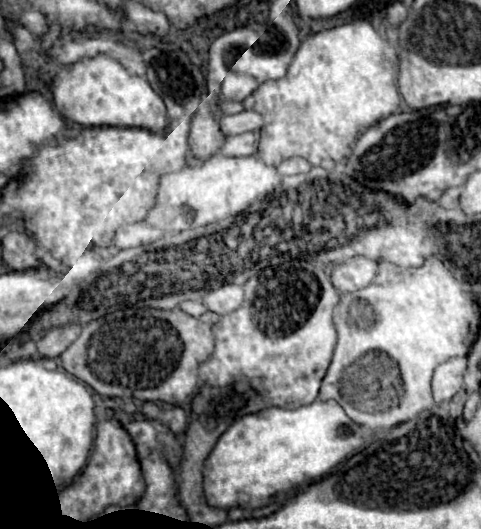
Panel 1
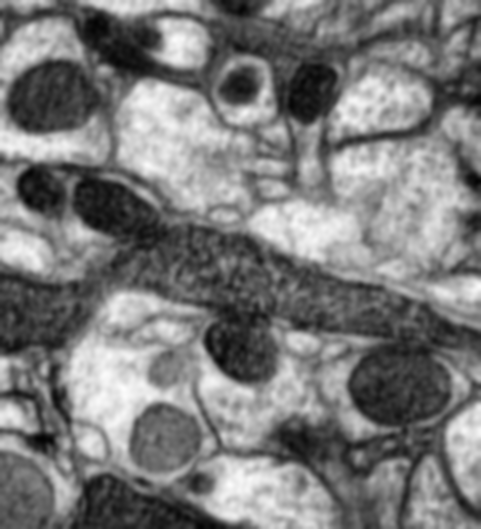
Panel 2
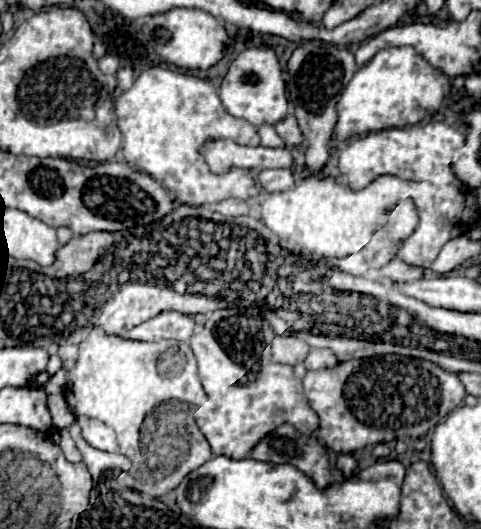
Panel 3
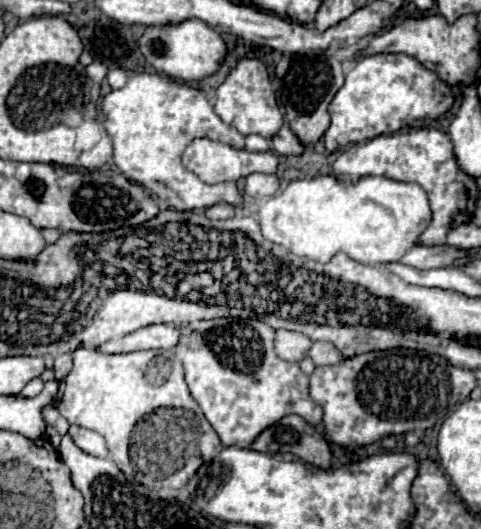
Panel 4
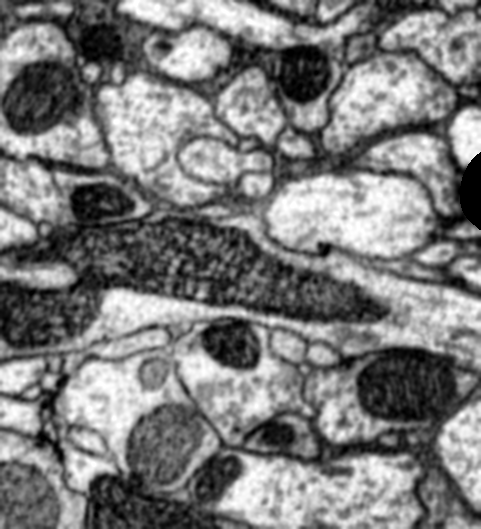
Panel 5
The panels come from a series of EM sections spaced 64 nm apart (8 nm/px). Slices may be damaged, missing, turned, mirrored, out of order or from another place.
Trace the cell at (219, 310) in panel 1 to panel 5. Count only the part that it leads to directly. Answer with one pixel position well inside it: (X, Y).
(291, 349)

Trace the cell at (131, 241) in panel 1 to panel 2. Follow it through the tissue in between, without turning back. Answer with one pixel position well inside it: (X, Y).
(397, 269)

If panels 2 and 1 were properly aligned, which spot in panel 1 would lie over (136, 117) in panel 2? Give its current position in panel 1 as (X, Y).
(373, 60)

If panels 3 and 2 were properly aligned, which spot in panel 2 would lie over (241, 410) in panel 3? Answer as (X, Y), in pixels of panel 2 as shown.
(250, 403)

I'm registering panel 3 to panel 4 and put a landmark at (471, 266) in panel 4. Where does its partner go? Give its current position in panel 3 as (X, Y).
(462, 273)

